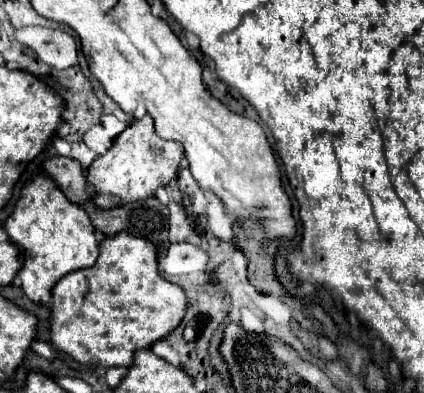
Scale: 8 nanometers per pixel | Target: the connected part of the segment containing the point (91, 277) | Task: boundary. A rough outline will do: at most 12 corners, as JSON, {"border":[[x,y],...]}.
{"border":[[106,236],[52,288],[50,340],[130,366],[184,318],[156,248]]}

